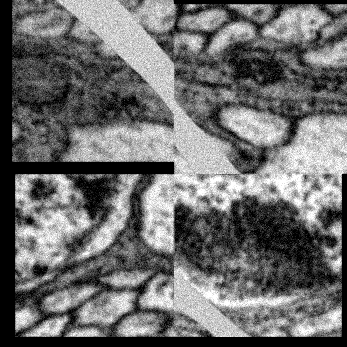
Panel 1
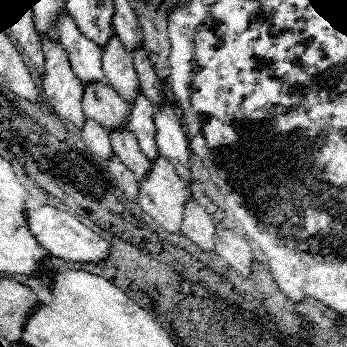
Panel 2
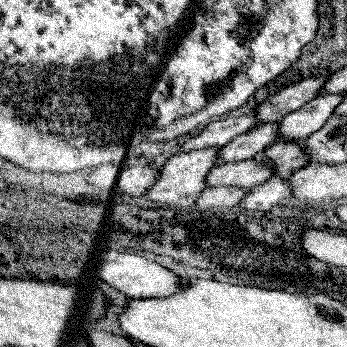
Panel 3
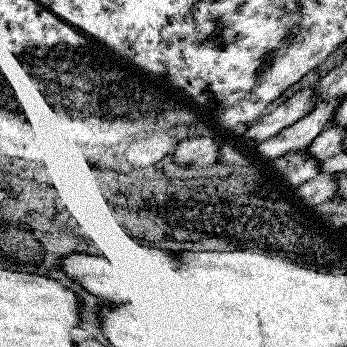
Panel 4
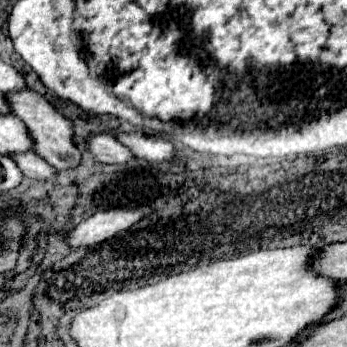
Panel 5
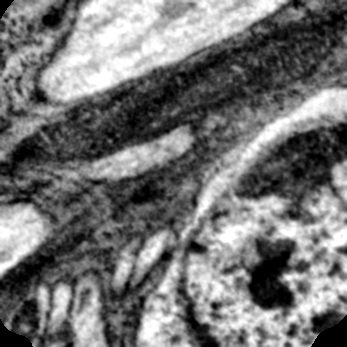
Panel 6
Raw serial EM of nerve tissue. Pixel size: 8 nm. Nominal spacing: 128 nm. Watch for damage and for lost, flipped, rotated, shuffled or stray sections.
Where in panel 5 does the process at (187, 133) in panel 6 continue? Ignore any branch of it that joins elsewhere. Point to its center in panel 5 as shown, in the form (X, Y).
(103, 225)

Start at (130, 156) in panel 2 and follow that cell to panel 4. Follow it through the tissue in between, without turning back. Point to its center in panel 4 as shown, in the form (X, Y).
(293, 169)

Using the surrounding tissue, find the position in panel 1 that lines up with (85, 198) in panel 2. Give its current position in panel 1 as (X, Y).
(225, 71)

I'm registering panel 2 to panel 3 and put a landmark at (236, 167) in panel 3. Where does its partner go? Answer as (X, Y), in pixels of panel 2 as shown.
(125, 116)

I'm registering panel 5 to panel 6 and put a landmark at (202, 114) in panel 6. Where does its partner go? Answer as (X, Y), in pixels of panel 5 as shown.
(233, 200)

